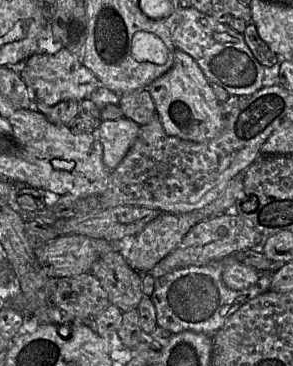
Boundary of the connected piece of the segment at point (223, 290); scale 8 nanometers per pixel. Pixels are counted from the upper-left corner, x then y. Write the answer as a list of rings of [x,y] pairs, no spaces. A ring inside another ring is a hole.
[[[188,266],[156,277],[150,297],[155,306],[157,326],[176,334],[193,331],[213,336],[242,305],[270,290],[272,273],[261,273],[258,281],[244,290],[228,288],[222,279],[221,266]]]

